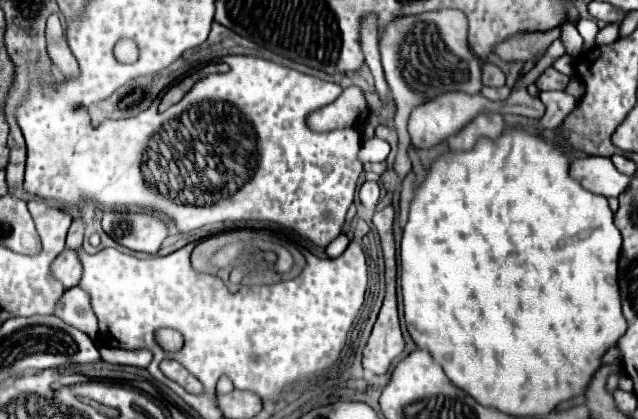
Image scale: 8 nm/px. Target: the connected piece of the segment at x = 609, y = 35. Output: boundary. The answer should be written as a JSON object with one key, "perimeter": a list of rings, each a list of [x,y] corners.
{"perimeter":[[[609,24],[603,29],[599,30],[595,43],[597,46],[605,46],[605,44],[613,44],[617,40],[617,32],[619,32],[619,24]]]}

